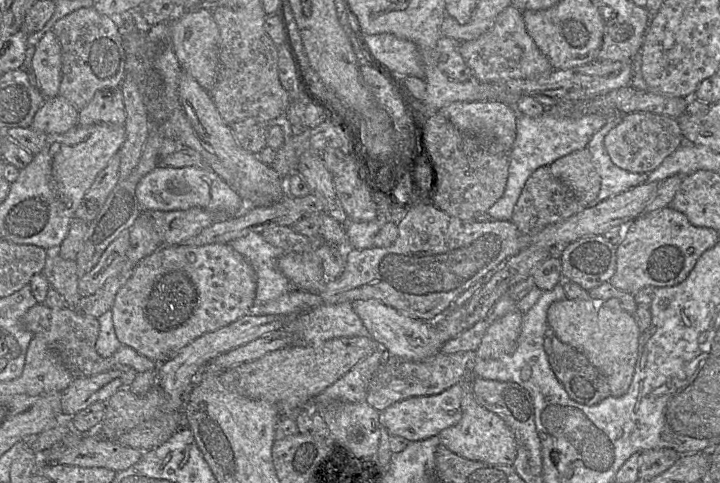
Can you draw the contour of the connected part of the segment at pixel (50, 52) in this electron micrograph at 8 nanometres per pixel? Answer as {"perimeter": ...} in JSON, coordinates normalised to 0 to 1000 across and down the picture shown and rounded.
{"perimeter":[[[67,64],[49,97],[43,147],[49,153],[63,203],[79,199],[86,157],[83,89],[74,64]]]}

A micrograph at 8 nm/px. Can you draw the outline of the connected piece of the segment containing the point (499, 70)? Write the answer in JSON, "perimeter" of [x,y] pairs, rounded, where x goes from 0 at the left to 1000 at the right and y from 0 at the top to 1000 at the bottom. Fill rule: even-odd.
{"perimeter":[[[710,8],[692,29],[676,66],[663,81],[640,85],[638,110],[653,143],[657,164],[665,170],[740,161],[769,143],[732,68],[725,23]]]}

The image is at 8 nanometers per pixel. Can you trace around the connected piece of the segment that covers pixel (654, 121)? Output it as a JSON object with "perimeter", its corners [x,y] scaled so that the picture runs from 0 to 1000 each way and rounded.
{"perimeter":[[[878,232],[865,238],[863,253],[839,286],[849,333],[860,348],[881,358],[901,360],[954,292],[939,246],[906,232]]]}

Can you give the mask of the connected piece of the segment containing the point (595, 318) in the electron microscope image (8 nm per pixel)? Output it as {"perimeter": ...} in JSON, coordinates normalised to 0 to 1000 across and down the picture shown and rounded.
{"perimeter":[[[783,617],[771,623],[761,638],[760,669],[782,710],[807,729],[840,776],[850,820],[871,812],[881,774],[890,687],[881,654],[867,644],[856,619]]]}

